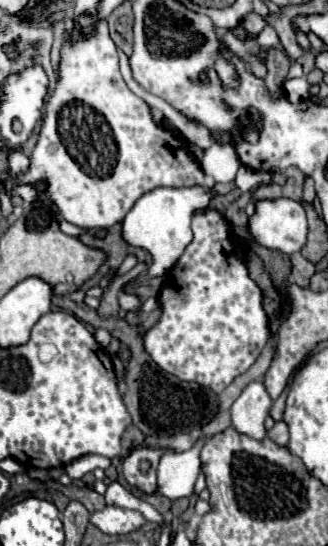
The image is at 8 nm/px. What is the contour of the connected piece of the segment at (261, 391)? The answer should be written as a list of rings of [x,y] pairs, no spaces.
[[[251,382],[245,386],[241,396],[231,406],[233,428],[253,440],[263,440],[267,436],[265,418],[271,408],[271,398],[263,382]]]

